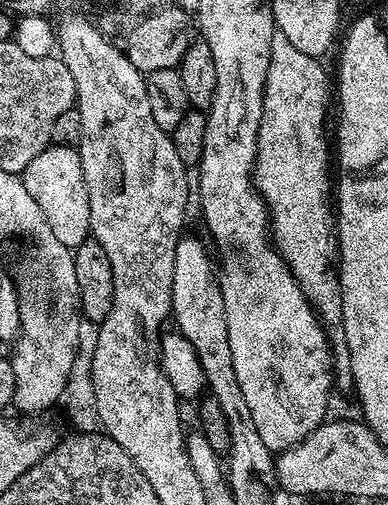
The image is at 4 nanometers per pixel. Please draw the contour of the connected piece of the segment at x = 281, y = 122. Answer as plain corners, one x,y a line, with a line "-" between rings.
274,33
273,39
271,40
271,64
267,68
267,80
265,81
265,95
263,96
263,116
261,117
261,123
259,124
259,134
257,136
257,159
255,160
255,164
253,165
253,181
256,185
257,191
261,193
261,197
265,200
265,205
269,207
269,216
271,219
271,237
275,243
275,249
281,254
281,258
289,265
289,271
295,276
295,280
299,285
301,285
301,290
305,294
305,297
308,298
310,304
315,307
318,318
321,319
322,323
326,327
329,328
337,328
340,327
341,324
341,280
339,277
339,270
338,270
338,262
339,262
339,251
337,249
337,236
335,233
335,210
334,207
331,205
331,178
329,182
329,150
331,154
331,148
325,144
325,104
329,98
331,98
331,82
329,86
329,78
325,75
325,70
323,67
320,66
321,62
318,61
317,58
312,58
311,56
307,55
306,53
299,52
298,49
294,47
290,43
289,40
285,36
280,33

